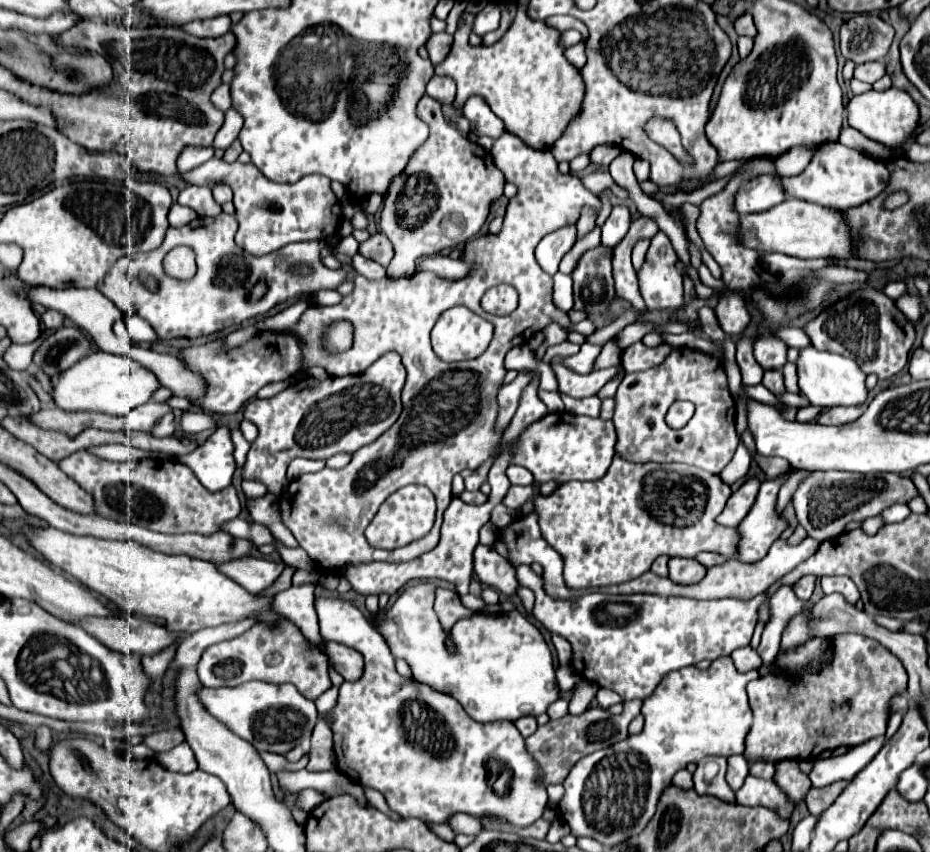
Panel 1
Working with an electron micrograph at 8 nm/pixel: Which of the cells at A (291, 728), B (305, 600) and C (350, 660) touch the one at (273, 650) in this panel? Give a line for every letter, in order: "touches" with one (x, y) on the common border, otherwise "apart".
A: touches (264, 682)
B: touches (302, 633)
C: touches (324, 653)

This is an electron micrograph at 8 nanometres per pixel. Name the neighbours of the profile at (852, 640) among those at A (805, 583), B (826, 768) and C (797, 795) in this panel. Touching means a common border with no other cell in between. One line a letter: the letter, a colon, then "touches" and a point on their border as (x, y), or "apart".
A: apart
B: touches (866, 741)
C: touches (786, 759)

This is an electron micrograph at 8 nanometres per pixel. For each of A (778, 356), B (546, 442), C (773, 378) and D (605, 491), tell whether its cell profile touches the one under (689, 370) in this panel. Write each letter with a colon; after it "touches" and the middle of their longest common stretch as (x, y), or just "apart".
A: apart
B: touches (615, 436)
C: apart
D: touches (652, 461)

